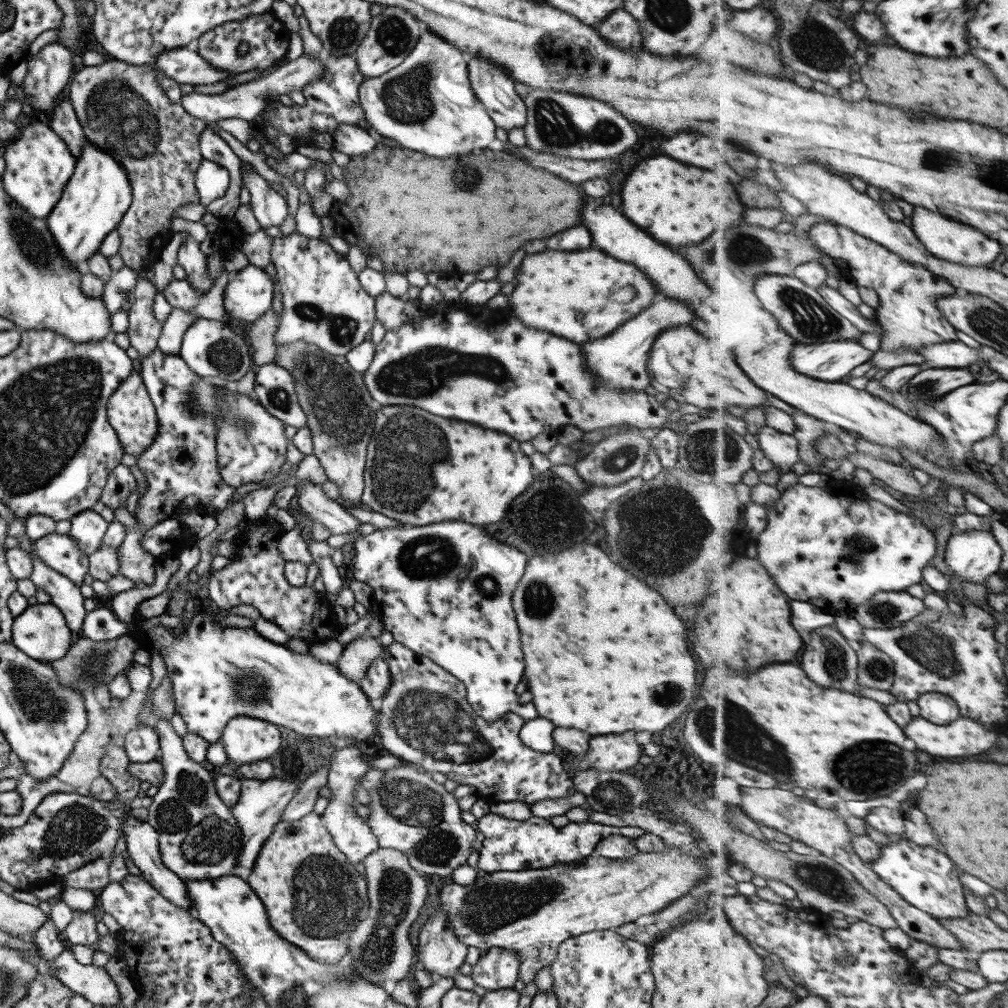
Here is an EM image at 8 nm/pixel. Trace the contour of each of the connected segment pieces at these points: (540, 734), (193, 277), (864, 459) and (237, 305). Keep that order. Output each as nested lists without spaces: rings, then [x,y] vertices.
[[[535,718],[524,722],[519,729],[518,738],[524,746],[534,752],[552,753],[557,749],[552,740],[551,730],[553,730],[551,722]]]
[[[188,233],[179,234],[184,234],[186,238],[183,238],[176,251],[176,264],[185,271],[185,280],[189,282],[189,286],[197,294],[205,294],[214,283],[208,274],[207,258]]]
[[[861,452],[851,453],[848,458],[853,461],[855,466],[866,469],[874,478],[882,481],[886,485],[886,489],[899,491],[906,497],[910,495],[923,496],[921,482],[913,476],[907,467]]]
[[[247,265],[233,273],[223,289],[223,310],[228,317],[253,322],[269,307],[277,290],[273,280],[261,269]]]

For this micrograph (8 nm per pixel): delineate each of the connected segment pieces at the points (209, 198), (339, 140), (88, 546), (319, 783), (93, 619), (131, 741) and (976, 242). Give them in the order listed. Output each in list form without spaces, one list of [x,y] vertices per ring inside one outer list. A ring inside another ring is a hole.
[[[203,159],[195,170],[195,189],[199,196],[199,203],[206,206],[217,198],[226,194],[230,181],[227,169]]]
[[[341,123],[333,131],[332,144],[333,148],[347,156],[361,155],[369,153],[375,147],[377,138],[365,129]]]
[[[92,509],[82,510],[69,518],[70,529],[67,533],[75,545],[86,555],[100,547],[101,538],[107,528],[106,522]]]
[[[329,763],[321,765],[317,771],[303,780],[295,796],[287,803],[286,810],[282,815],[283,822],[298,820],[313,812],[313,804],[318,798],[317,792],[326,784],[327,772],[329,772]]]
[[[99,607],[86,612],[78,637],[106,641],[125,635],[129,627],[129,624],[120,621],[109,608]]]
[[[153,726],[129,730],[124,736],[122,749],[129,763],[154,761],[158,750],[158,737]]]
[[[914,206],[913,214],[915,216],[911,216],[912,230],[915,230],[916,236],[925,244],[925,248],[938,258],[951,260],[955,264],[963,264],[964,266],[983,267],[990,266],[991,262],[995,262],[1001,252],[1001,244],[997,240],[989,238],[981,230],[977,230],[975,226],[945,218],[939,212],[927,210],[923,206]]]

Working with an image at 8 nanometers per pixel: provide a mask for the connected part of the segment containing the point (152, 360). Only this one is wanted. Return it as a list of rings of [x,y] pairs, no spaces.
[[[157,348],[149,353],[149,355],[143,357],[140,361],[140,365],[141,369],[139,370],[139,376],[143,381],[143,385],[145,385],[147,395],[149,395],[149,398],[153,403],[158,425],[157,434],[153,437],[154,441],[147,446],[147,449],[143,450],[141,454],[136,456],[136,466],[141,471],[141,474],[145,479],[145,484],[147,485],[147,489],[139,501],[139,507],[135,509],[135,515],[133,516],[135,524],[137,524],[137,528],[139,528],[141,533],[143,533],[145,530],[149,530],[151,526],[159,524],[162,520],[176,518],[181,513],[197,513],[200,515],[207,515],[209,508],[215,510],[216,513],[221,510],[225,510],[225,508],[229,508],[229,506],[231,506],[231,503],[229,502],[231,502],[231,498],[235,496],[235,487],[227,485],[227,483],[221,479],[217,468],[217,453],[215,452],[215,423],[213,423],[213,418],[215,418],[218,414],[217,408],[221,408],[221,414],[223,414],[225,401],[221,401],[221,404],[217,401],[217,395],[215,395],[216,386],[210,384],[209,382],[204,382],[199,375],[195,374],[195,372],[191,371],[191,369],[187,367],[185,361],[183,361],[179,355],[166,355],[163,354],[163,352],[160,352]]]

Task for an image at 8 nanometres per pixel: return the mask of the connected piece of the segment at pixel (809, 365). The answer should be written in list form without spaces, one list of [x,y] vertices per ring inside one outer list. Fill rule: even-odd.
[[[837,340],[821,345],[799,343],[793,349],[791,362],[795,370],[798,370],[801,374],[825,382],[837,382],[843,380],[843,377],[850,376],[853,369],[869,362],[873,353],[873,351],[863,348],[856,340]]]

